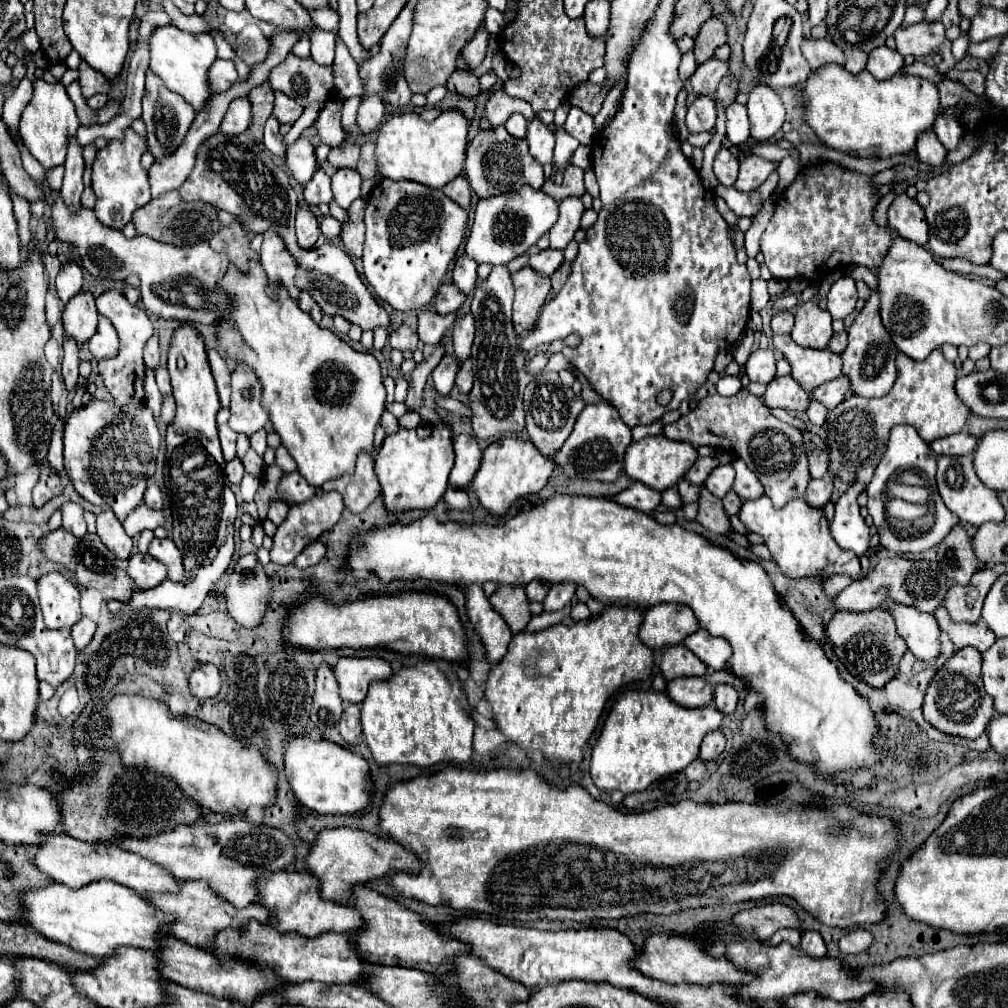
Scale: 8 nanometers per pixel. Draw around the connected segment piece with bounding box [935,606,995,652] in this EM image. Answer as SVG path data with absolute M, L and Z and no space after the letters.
M943 606L939 610L935 610L935 618L937 618L941 630L945 630L951 636L951 642L955 644L957 650L973 646L973 648L985 652L995 642L995 634L991 632L989 626L985 626L985 622L955 624Z

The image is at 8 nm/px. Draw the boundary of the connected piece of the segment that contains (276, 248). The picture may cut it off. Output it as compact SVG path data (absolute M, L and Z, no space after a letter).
M263 232L263 246L261 246L261 264L269 278L279 282L291 296L291 300L299 302L299 288L295 286L295 272L297 262L289 254L283 238L275 232Z

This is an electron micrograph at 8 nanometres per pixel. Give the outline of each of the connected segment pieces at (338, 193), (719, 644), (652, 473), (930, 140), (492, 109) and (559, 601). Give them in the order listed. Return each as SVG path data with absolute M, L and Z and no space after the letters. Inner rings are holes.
M339 168L333 176L333 196L341 208L349 208L361 196L361 176L353 168Z
M699 628L695 634L687 636L683 644L697 656L701 662L715 670L723 670L731 658L731 646L721 636L711 636L705 628Z
M663 434L647 436L641 442L633 442L627 448L627 452L625 452L625 472L633 480L637 480L645 486L651 486L653 490L663 492L663 490L675 486L687 474L687 470L695 464L697 456L699 456L697 450L689 442L675 442L675 440L663 438Z
M925 130L917 136L917 156L921 162L925 164L931 164L933 170L939 170L943 164L945 164L945 146L939 142L939 138L935 136L933 130Z
M505 90L493 92L485 104L485 118L495 126L503 126L511 114L523 114L525 120L533 120L533 108L529 102L513 98Z
M561 582L561 584L553 584L547 598L543 600L545 610L563 610L565 606L571 604L575 596L575 584L573 582Z

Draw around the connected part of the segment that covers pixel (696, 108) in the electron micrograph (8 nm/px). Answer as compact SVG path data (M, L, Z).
M697 96L693 104L687 108L687 128L691 134L711 132L715 126L715 118L715 102L709 96Z

